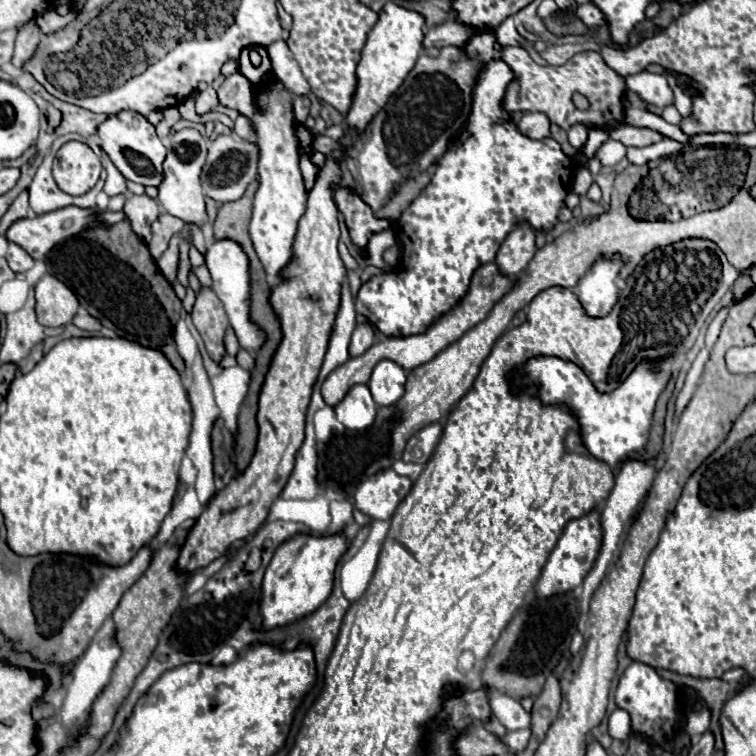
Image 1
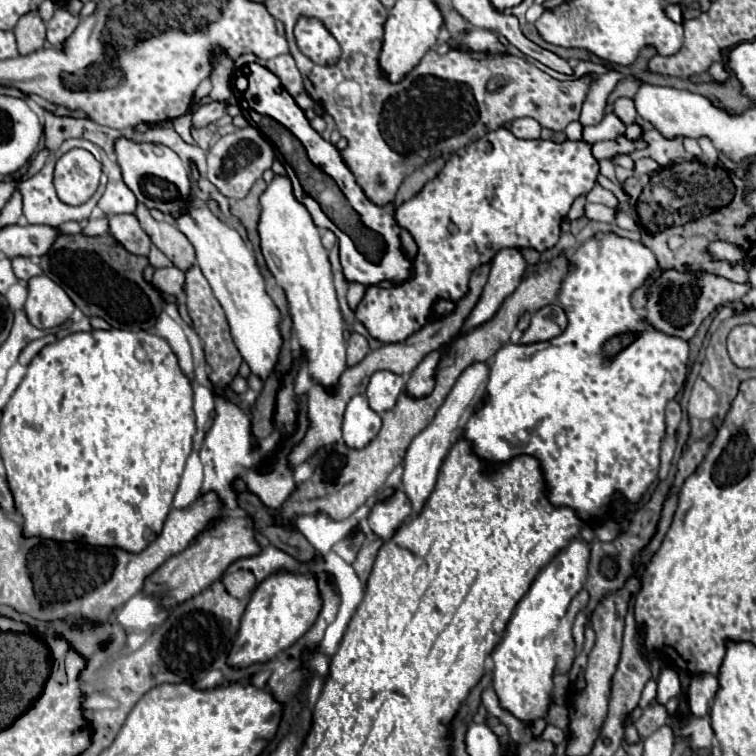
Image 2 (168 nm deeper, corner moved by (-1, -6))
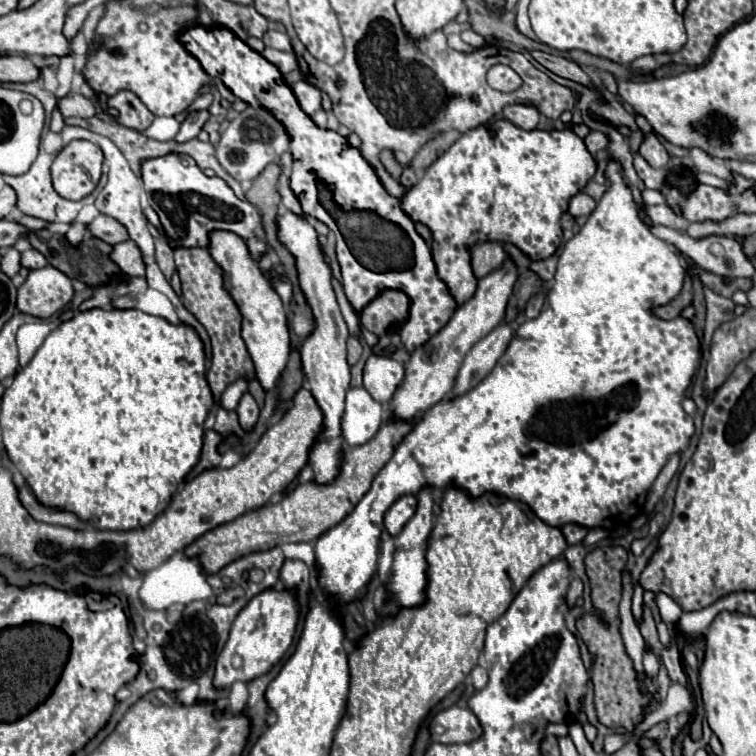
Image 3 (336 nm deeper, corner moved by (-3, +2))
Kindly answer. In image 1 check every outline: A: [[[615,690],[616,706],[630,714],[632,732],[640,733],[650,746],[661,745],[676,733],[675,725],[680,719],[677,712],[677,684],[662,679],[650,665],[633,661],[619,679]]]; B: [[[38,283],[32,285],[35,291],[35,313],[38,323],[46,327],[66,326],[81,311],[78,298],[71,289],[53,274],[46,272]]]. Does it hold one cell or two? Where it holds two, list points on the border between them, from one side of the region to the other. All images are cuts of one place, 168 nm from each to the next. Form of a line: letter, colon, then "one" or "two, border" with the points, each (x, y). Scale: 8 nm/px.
A: one
B: one

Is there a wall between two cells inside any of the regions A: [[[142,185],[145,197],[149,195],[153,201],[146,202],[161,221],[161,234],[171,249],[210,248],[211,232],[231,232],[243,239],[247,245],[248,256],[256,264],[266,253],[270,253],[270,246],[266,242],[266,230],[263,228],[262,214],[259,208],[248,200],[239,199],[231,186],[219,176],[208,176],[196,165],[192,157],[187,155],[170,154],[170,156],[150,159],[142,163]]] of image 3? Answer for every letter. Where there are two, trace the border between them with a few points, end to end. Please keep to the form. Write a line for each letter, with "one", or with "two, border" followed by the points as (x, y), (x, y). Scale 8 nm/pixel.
A: one

